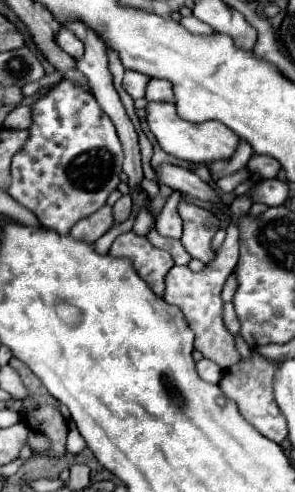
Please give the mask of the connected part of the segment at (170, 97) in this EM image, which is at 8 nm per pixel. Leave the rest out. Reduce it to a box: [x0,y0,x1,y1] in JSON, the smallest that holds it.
[146,78,174,102]

